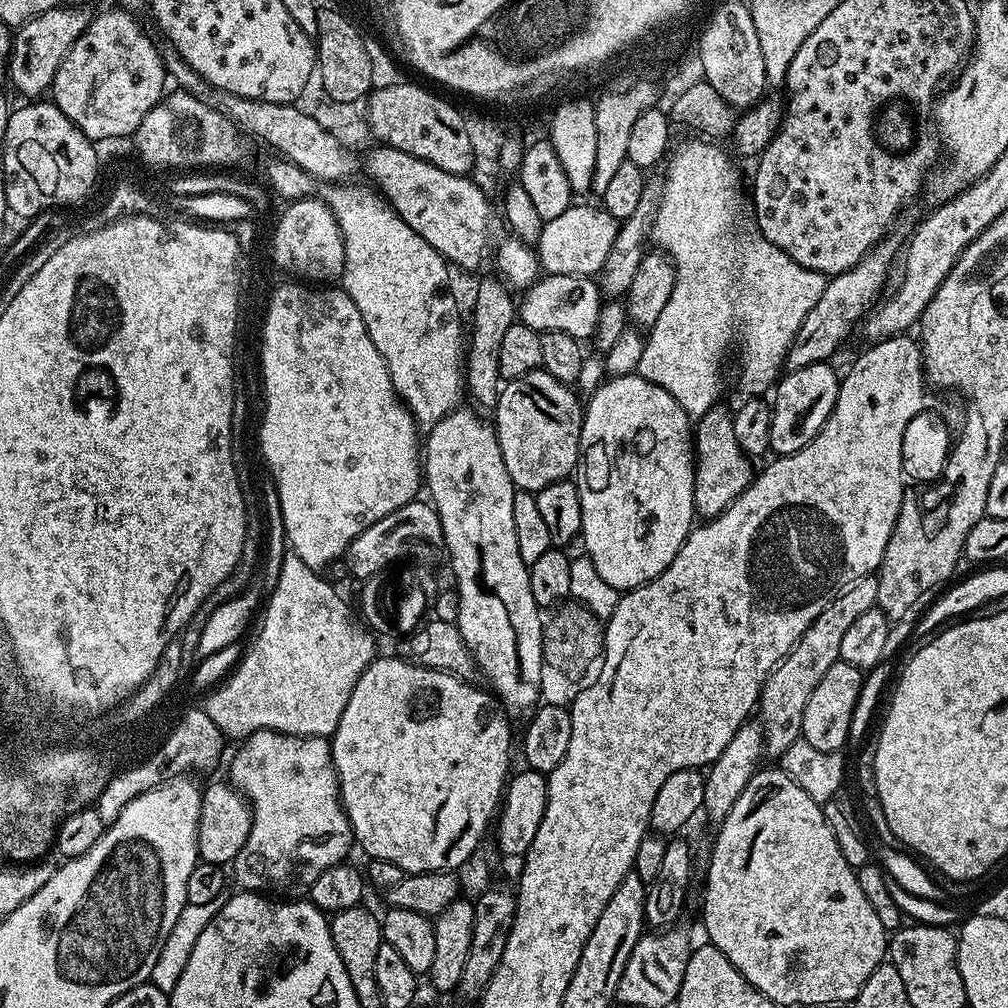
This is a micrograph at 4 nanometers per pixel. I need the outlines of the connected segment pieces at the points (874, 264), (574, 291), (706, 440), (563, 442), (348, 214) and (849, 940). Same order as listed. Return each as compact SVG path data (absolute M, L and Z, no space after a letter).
M885 238L876 247L870 249L853 268L828 280L826 290L822 290L822 298L814 302L814 310L806 314L802 326L798 326L798 334L794 334L794 342L790 346L786 361L789 369L822 364L833 359L831 356L839 350L840 343L855 328L857 331L858 322L863 321L879 301L890 280L888 271L891 268L893 271L897 256L898 244L896 248L892 238Z
M544 274L529 288L523 289L521 296L524 297L518 300L518 320L530 326L530 330L539 333L562 331L579 342L591 341L595 337L602 297L600 285L593 277Z
M713 406L695 421L694 463L694 506L696 516L700 518L711 518L724 511L747 490L754 479L753 461L738 446L738 440L734 438L732 417L727 411L724 413L720 406Z
M542 367L535 368L522 378L507 381L499 389L494 409L494 427L502 450L502 462L506 462L506 474L510 474L512 484L522 492L538 493L546 486L559 480L567 480L576 471L580 462L580 431L584 425L582 400L572 393L569 385L552 377Z
M324 182L319 185L320 191L318 196L323 200L324 204L333 212L334 218L337 220L337 226L340 227L342 242L345 246L345 268L342 277L342 287L344 292L352 299L354 306L358 306L358 314L362 314L362 322L366 322L366 330L370 334L370 342L374 342L374 346L378 346L378 354L382 354L382 358L386 362L386 366L390 370L390 378L394 382L394 390L400 395L404 405L411 412L412 417L420 426L431 426L438 423L442 418L446 418L461 403L460 392L462 396L462 336L460 340L460 308L456 305L456 300L452 296L444 293L444 287L448 284L448 271L450 265L444 257L438 254L438 250L434 250L434 246L430 246L430 242L426 242L426 238L422 238L422 234L418 234L414 230L410 230L410 226L406 226L406 222L402 222L400 215L393 211L390 206L371 187L363 188L355 182Z
M779 767L768 768L765 770L757 770L749 780L749 784L742 790L741 796L734 802L733 808L729 812L729 816L724 820L724 823L719 825L718 831L720 832L716 836L716 845L712 848L712 857L708 860L708 881L704 884L704 928L708 931L707 939L712 943L717 950L726 957L730 963L739 970L742 974L742 978L746 978L746 982L750 982L756 987L759 992L766 998L770 998L773 1005L780 1006L780 1004L844 1004L847 1002L855 1001L856 995L862 990L862 986L866 982L866 978L870 978L870 974L874 974L874 970L879 964L885 963L886 953L890 948L890 936L889 933L882 926L881 920L878 918L878 914L874 914L874 906L870 906L870 902L866 899L866 894L862 894L862 886L858 886L858 878L856 877L857 869L852 868L846 862L846 858L842 858L842 850L838 850L838 842L834 838L834 834L830 830L830 826L826 822L824 817L824 809L822 804L814 799L810 798L810 794L806 792L798 784L787 775L787 773L781 770Z

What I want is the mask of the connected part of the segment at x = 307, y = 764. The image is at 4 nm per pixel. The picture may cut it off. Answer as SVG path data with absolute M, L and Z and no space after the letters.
M258 730L243 741L240 753L232 760L231 783L244 793L252 806L252 825L246 846L238 850L230 865L241 889L261 894L279 894L284 898L300 898L312 883L330 866L341 863L354 848L352 823L340 799L340 783L332 764L332 746L322 736L291 736L274 730Z

